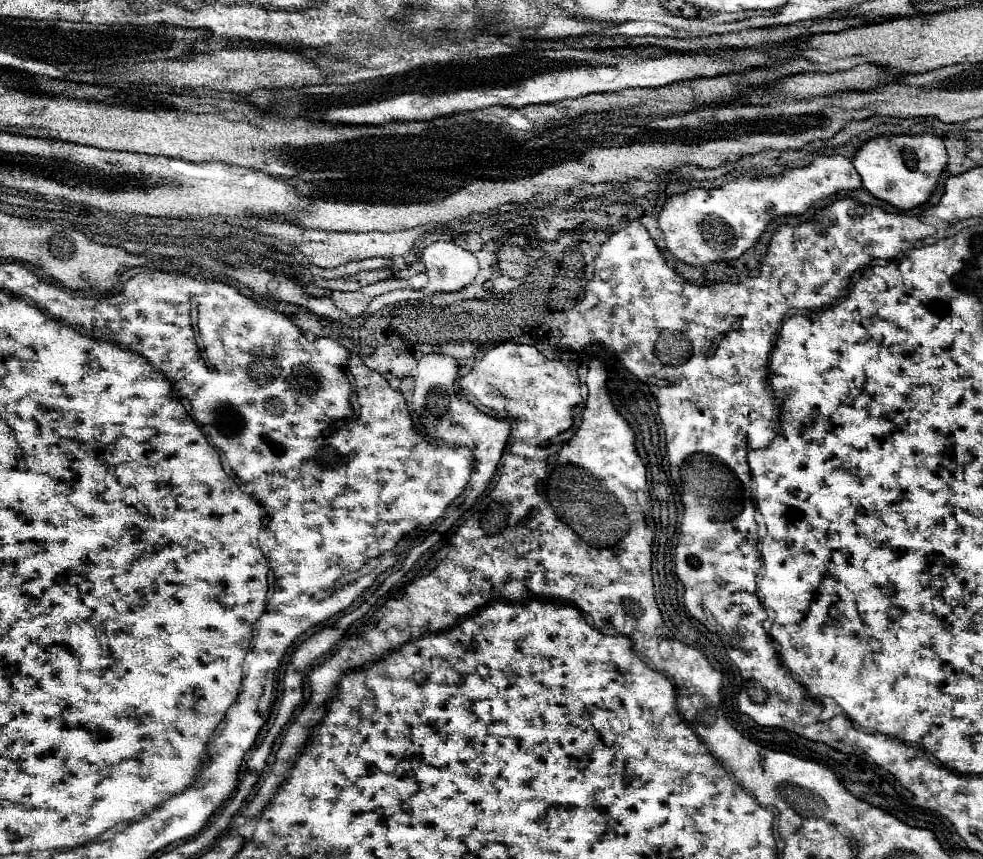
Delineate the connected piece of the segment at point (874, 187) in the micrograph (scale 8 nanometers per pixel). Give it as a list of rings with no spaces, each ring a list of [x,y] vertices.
[[[937,134],[875,136],[855,152],[853,164],[863,180],[863,188],[867,188],[875,198],[885,200],[895,208],[911,210],[929,200],[937,178],[947,164],[947,152]]]

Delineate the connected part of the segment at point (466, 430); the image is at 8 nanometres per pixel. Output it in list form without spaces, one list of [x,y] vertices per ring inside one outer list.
[[[425,354],[415,370],[415,388],[413,388],[413,408],[419,416],[419,420],[423,422],[425,430],[429,436],[443,440],[451,446],[469,446],[473,450],[475,456],[475,470],[471,474],[471,482],[473,486],[469,486],[463,492],[463,510],[471,508],[473,502],[477,500],[477,496],[485,490],[485,486],[489,486],[495,468],[501,460],[505,442],[509,438],[509,420],[501,420],[489,414],[483,414],[481,410],[477,410],[471,402],[467,402],[461,392],[455,386],[455,378],[459,372],[459,362],[447,354]]]

